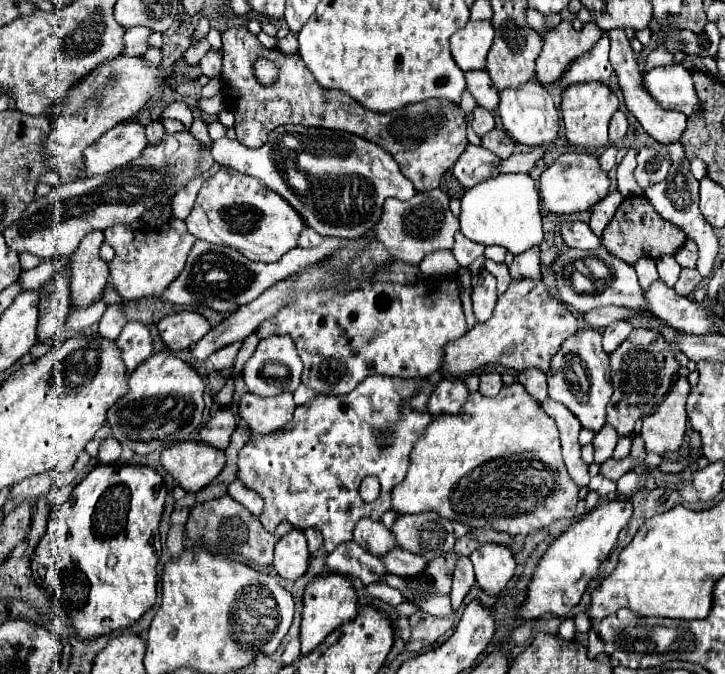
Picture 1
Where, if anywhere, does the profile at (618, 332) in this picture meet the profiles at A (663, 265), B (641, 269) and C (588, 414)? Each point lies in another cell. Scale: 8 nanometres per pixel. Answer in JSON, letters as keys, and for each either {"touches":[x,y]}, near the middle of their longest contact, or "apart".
{"A":"apart","B":"apart","C":{"touches":[601,343]}}

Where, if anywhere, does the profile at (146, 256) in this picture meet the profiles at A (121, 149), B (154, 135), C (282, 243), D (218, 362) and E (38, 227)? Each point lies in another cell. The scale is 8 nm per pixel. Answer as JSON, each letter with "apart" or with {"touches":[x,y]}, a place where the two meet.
{"A":"apart","B":"apart","C":{"touches":[190,232]},"D":"apart","E":{"touches":[118,225]}}

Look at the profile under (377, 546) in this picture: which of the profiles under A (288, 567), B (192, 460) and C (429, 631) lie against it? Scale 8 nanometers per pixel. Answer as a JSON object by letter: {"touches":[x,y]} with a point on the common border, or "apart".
{"A":"apart","B":"apart","C":"apart"}

